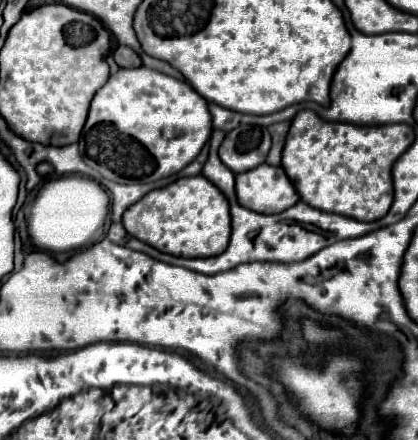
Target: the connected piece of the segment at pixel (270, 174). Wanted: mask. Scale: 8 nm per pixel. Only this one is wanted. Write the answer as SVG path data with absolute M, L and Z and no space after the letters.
M259 165L249 173L235 175L239 205L255 213L281 213L299 201L299 193L281 167Z

